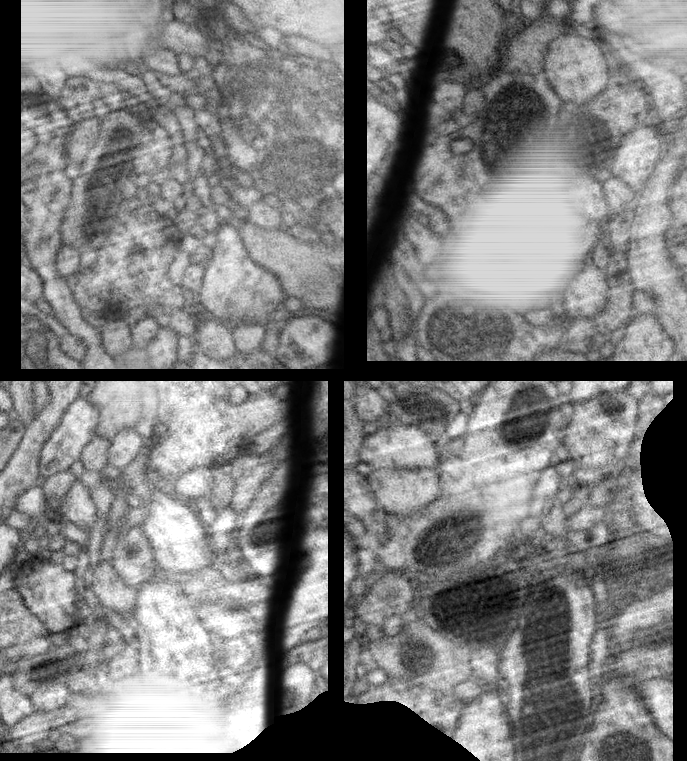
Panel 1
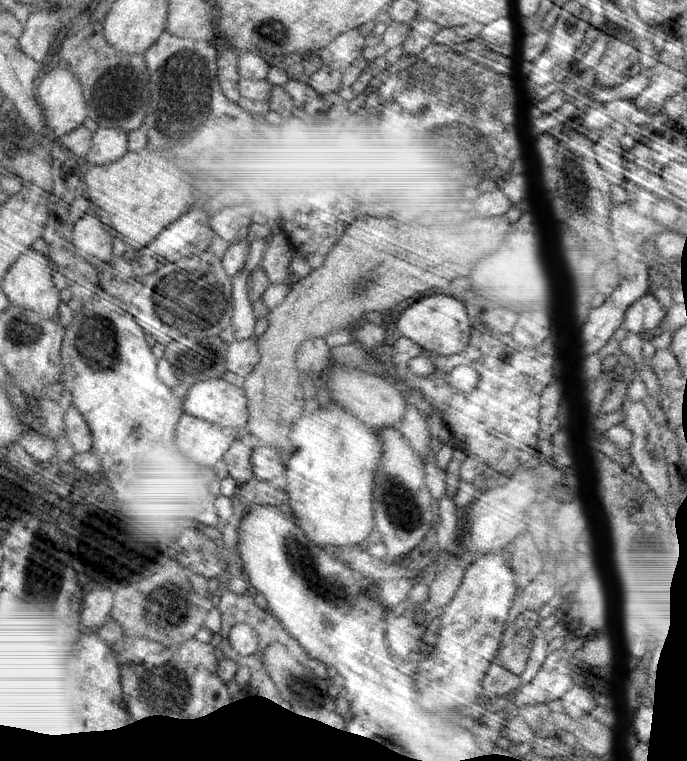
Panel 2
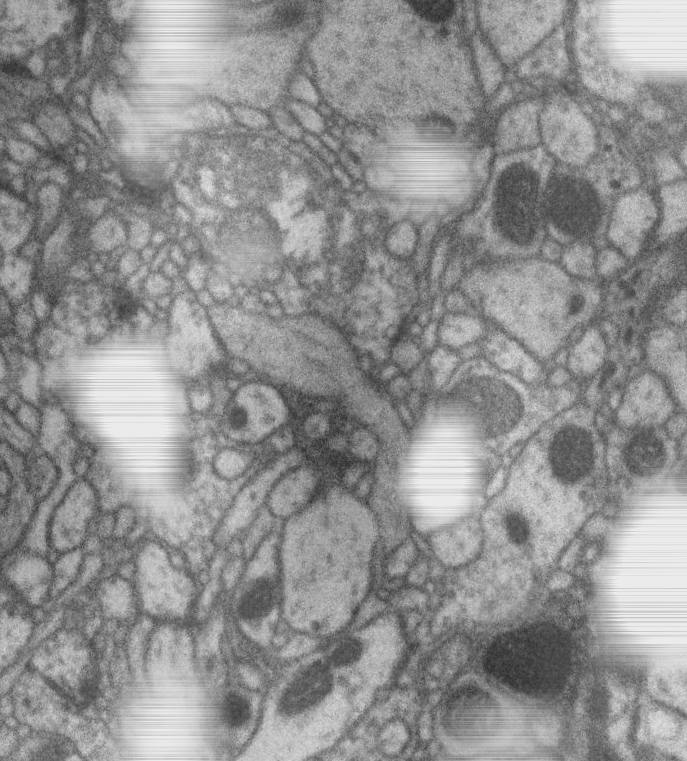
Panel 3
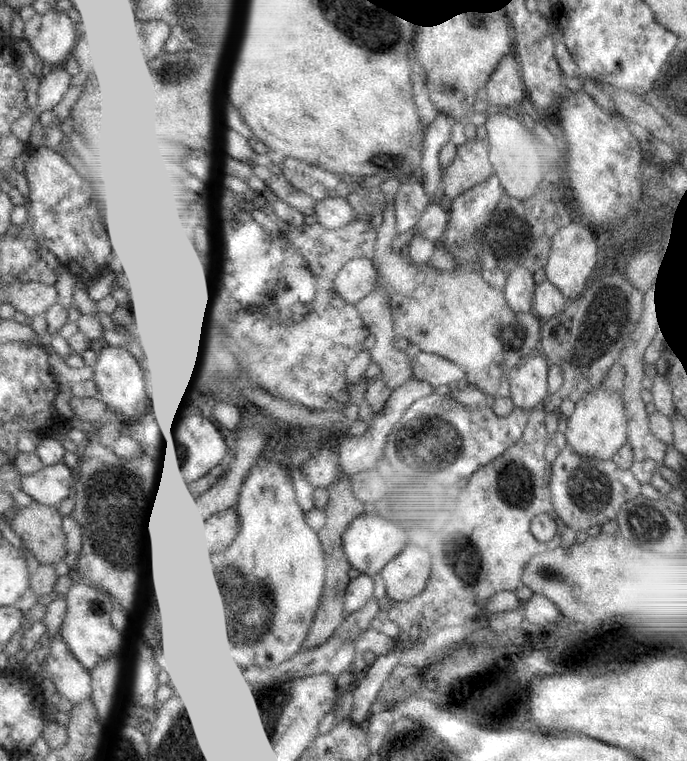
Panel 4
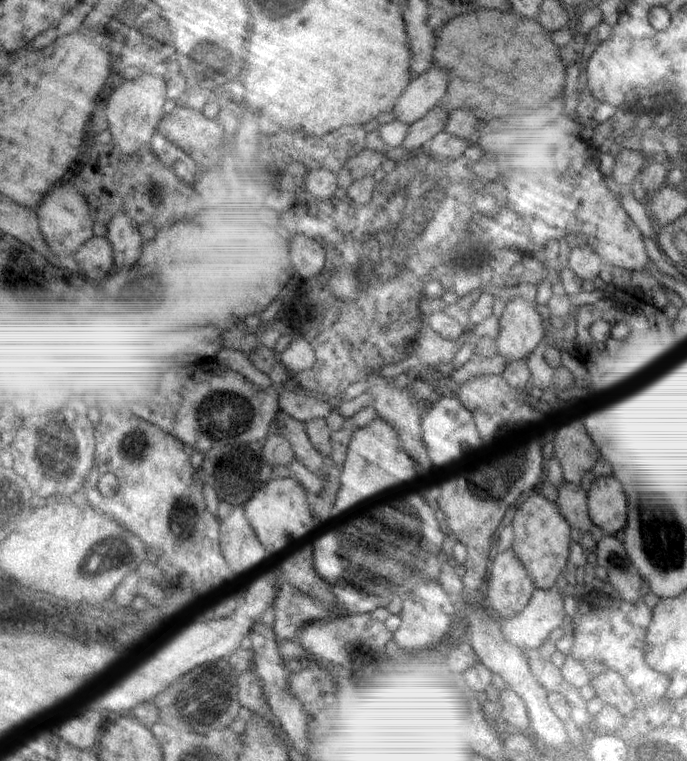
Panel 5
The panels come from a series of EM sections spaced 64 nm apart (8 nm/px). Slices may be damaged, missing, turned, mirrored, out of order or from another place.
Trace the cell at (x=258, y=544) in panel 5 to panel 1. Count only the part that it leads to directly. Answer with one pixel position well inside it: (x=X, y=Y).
(x=402, y=491)

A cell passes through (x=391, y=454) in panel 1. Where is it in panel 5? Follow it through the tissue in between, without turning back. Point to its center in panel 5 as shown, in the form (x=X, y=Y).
(x=282, y=516)

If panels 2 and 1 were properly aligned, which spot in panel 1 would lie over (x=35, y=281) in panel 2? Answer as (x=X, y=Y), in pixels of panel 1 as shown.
(x=640, y=336)

